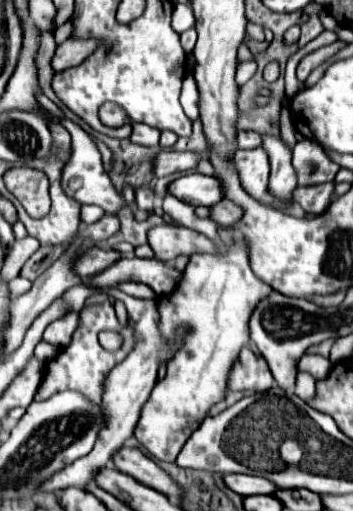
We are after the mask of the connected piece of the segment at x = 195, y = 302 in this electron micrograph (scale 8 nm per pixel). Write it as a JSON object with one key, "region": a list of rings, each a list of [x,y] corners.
{"region":[[[166,195],[164,213],[184,227],[204,233],[224,251],[222,255],[192,255],[182,271],[178,291],[158,297],[158,329],[162,335],[174,339],[178,327],[190,327],[190,335],[186,335],[186,343],[182,343],[182,347],[174,351],[172,359],[168,359],[166,377],[156,381],[148,403],[142,409],[134,437],[150,457],[158,461],[174,461],[184,441],[206,419],[210,407],[226,397],[230,367],[234,365],[234,359],[238,359],[238,351],[250,343],[250,311],[272,293],[272,287],[252,273],[246,245],[242,241],[224,245],[218,239],[220,225],[196,217],[192,205],[182,203],[174,195]]]}

